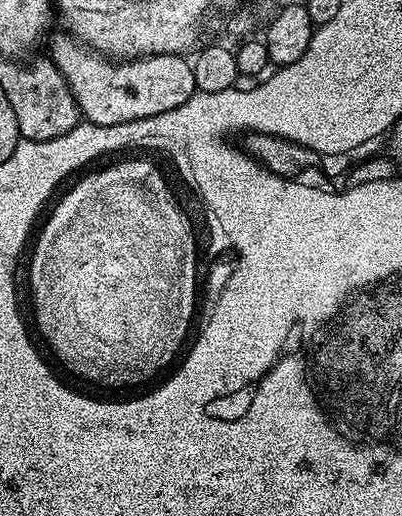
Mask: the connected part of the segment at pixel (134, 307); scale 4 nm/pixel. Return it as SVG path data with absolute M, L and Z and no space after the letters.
M127 163L127 167L115 167L115 171L107 171L107 175L95 169L91 175L86 175L56 205L55 212L48 217L35 243L35 252L31 255L31 295L35 298L33 323L47 331L47 339L55 343L54 351L59 351L59 355L63 355L63 359L67 359L75 371L95 375L99 383L135 383L135 379L147 379L155 367L163 367L163 363L171 359L171 351L179 347L179 339L183 339L183 327L187 327L187 315L191 315L191 235L187 235L183 215L175 211L175 203L171 203L167 187L159 183L159 175L155 175L147 163Z

